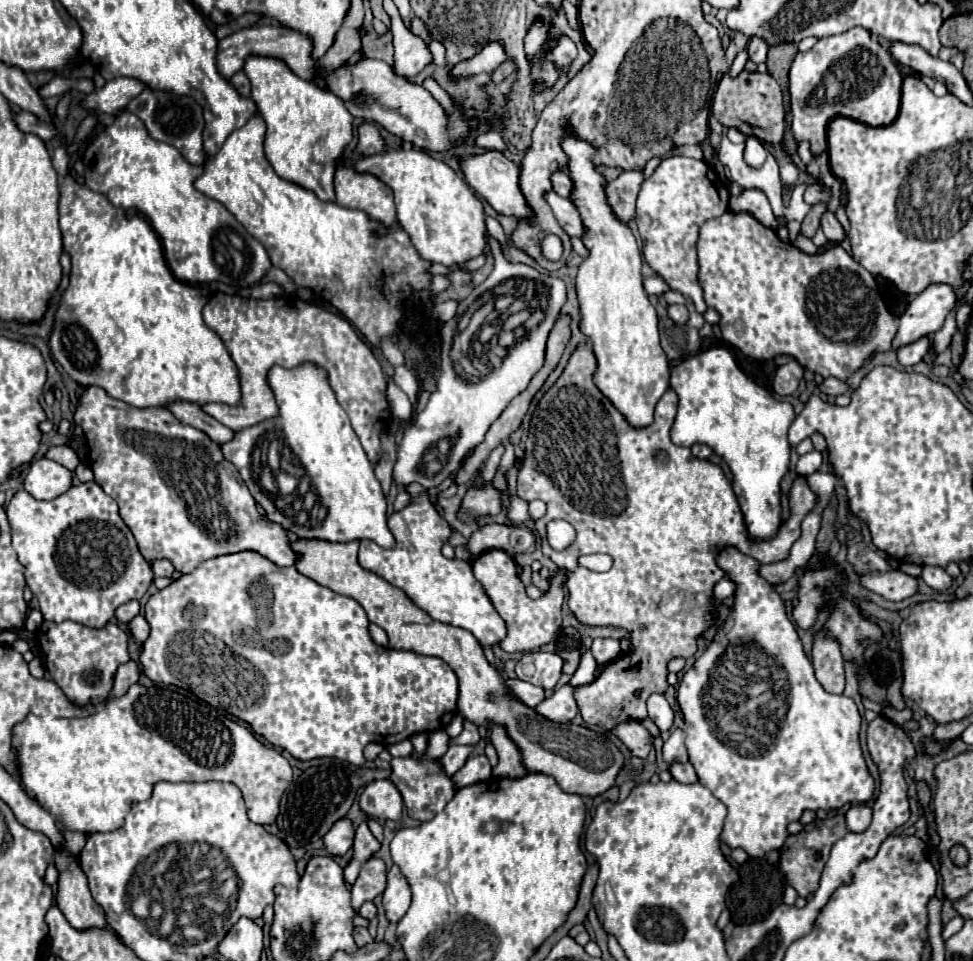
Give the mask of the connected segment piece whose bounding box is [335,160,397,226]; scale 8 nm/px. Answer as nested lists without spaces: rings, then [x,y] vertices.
[[[347,160],[337,166],[335,194],[339,206],[363,210],[369,218],[375,218],[385,226],[391,226],[397,220],[391,188],[373,174],[357,172],[353,166],[347,166]]]

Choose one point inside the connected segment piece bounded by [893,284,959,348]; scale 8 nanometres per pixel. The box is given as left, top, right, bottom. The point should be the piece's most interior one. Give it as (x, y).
(926, 313)

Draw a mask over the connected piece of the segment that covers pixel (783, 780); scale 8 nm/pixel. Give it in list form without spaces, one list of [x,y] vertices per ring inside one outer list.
[[[725,548],[717,564],[737,582],[733,612],[709,648],[695,660],[679,682],[677,702],[685,718],[685,746],[701,784],[719,786],[719,796],[727,806],[721,842],[741,848],[753,858],[779,850],[787,840],[787,826],[799,820],[803,810],[837,810],[845,804],[867,802],[875,782],[865,766],[859,746],[861,716],[855,702],[847,696],[827,694],[815,680],[813,666],[803,652],[793,622],[785,614],[785,604],[759,574],[759,562],[751,556]]]

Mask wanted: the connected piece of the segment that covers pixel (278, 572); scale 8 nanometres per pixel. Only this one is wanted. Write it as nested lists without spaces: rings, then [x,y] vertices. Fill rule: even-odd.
[[[251,550],[223,554],[223,556],[215,556],[215,558],[201,562],[191,574],[183,574],[181,578],[173,580],[167,588],[163,588],[155,596],[151,596],[145,604],[145,618],[151,626],[151,634],[143,642],[143,648],[139,654],[139,664],[141,664],[143,674],[149,680],[173,684],[173,686],[193,692],[197,698],[205,700],[207,704],[211,704],[215,708],[223,708],[225,712],[233,714],[235,718],[247,722],[267,742],[287,750],[291,756],[295,756],[299,760],[329,756],[329,758],[339,758],[339,760],[351,762],[355,766],[361,766],[365,762],[363,748],[369,742],[379,742],[383,746],[389,746],[389,744],[401,742],[417,732],[431,732],[431,730],[445,728],[457,710],[457,676],[449,668],[447,662],[443,662],[441,658],[423,656],[423,654],[417,654],[411,650],[393,650],[393,648],[377,646],[369,636],[369,618],[357,600],[353,600],[349,596],[335,594],[327,586],[321,586],[315,580],[299,574],[293,566],[287,566],[287,568],[275,566],[271,560],[267,560],[265,556],[251,552]]]

